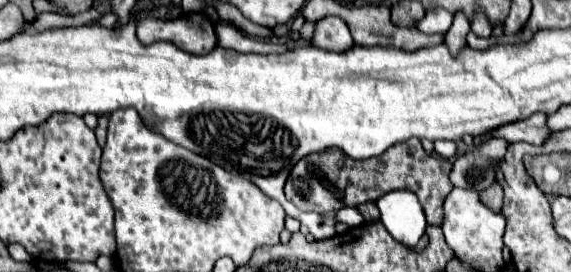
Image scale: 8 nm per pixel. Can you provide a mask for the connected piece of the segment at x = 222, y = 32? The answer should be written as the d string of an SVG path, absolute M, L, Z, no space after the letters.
M226 23L216 25L216 37L218 45L222 47L232 47L236 51L256 51L256 53L284 53L288 51L286 45L272 45L268 41L256 41L252 37L242 35L238 29Z

